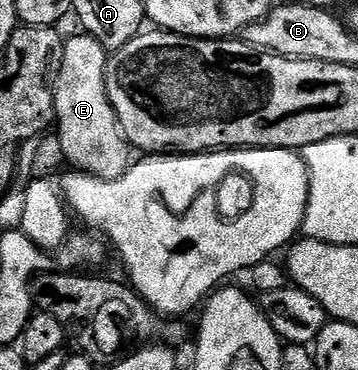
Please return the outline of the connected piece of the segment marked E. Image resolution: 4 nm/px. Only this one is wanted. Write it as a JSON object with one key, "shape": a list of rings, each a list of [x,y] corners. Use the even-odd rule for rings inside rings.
{"shape":[[[77,32],[74,38],[66,37],[61,51],[61,69],[55,75],[53,87],[53,112],[55,115],[55,131],[61,141],[61,154],[70,162],[74,171],[93,174],[96,178],[118,178],[123,176],[131,165],[131,147],[121,133],[121,125],[117,123],[115,108],[107,96],[105,83],[105,63],[107,51],[91,35]]]}

